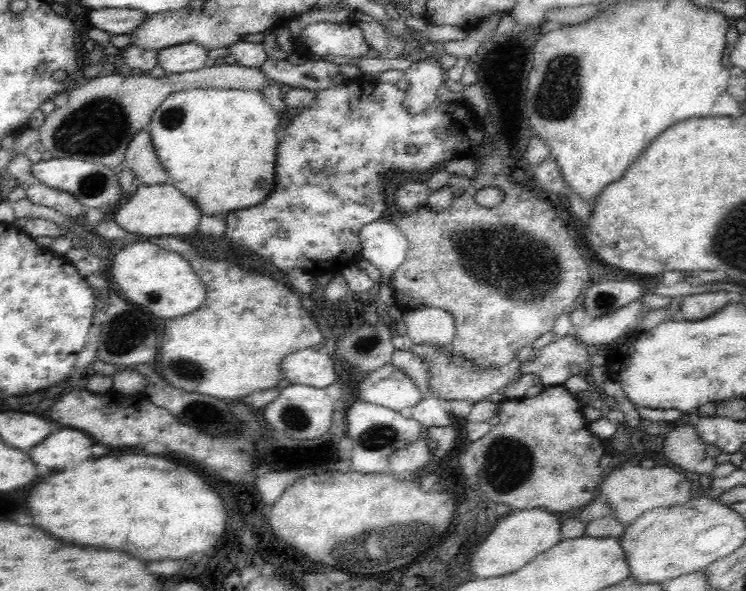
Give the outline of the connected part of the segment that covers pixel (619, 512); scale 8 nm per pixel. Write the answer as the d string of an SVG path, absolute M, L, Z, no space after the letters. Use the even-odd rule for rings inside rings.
M669 464L652 468L641 465L627 465L613 469L603 478L600 487L600 498L604 499L611 508L613 517L622 524L629 525L645 512L660 506L678 506L690 500L690 483L680 472L672 469Z

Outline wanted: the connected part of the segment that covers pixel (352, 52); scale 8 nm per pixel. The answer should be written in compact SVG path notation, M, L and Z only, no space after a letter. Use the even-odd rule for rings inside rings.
M330 21L308 25L295 40L298 53L304 56L347 56L358 58L371 48L356 21Z

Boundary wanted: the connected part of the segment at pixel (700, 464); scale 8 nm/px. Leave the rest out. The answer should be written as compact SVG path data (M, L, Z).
M685 425L676 427L673 432L666 434L663 442L663 451L665 457L670 463L684 468L686 472L692 472L692 474L707 474L712 475L716 461L712 457L708 457L706 454L705 444L700 441L698 433L696 433L696 425Z

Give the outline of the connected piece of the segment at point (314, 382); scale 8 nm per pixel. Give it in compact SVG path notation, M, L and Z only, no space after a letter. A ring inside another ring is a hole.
M310 347L287 354L280 365L282 374L291 384L324 388L338 376L332 358L322 349Z

